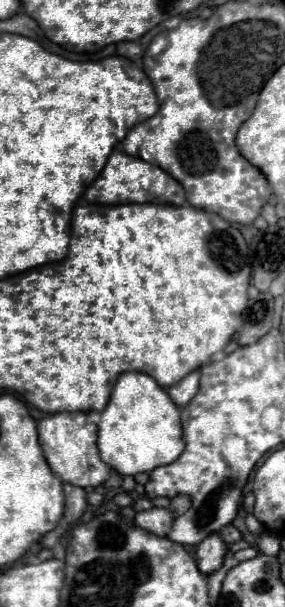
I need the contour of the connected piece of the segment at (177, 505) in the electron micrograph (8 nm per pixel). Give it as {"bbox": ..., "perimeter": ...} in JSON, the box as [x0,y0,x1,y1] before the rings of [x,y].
{"bbox":[170,495,192,517],"perimeter":[[[176,495],[176,497],[170,499],[170,511],[174,513],[174,517],[176,517],[176,515],[182,515],[184,511],[188,511],[190,503],[192,503],[192,501],[190,501],[188,495]]]}

